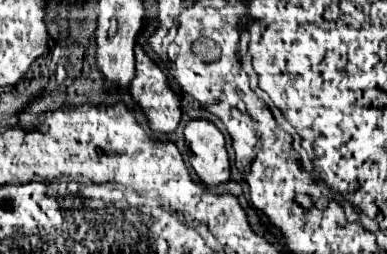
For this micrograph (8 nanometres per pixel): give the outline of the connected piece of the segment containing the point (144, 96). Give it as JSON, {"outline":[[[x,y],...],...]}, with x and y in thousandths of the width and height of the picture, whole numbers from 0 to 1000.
{"outline":[[[351,181],[351,307],[336,331],[336,378],[367,433],[393,520],[444,528],[465,480],[465,402],[434,346],[424,283]]]}

